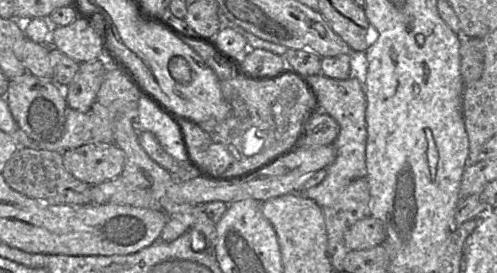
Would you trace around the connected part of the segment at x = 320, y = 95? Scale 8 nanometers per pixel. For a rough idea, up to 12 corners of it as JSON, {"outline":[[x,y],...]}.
{"outline":[[303,74],[338,123],[336,159],[301,194],[321,208],[366,177],[366,97],[357,78]]}

